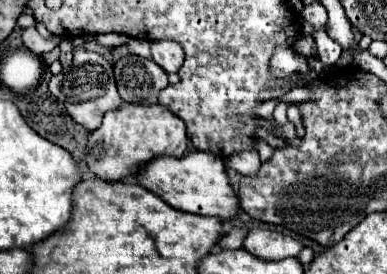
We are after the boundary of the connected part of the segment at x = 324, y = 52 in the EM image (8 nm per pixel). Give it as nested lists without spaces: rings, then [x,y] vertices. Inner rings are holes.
[[[303,20],[301,23],[301,29],[306,34],[311,34],[316,42],[317,51],[320,60],[325,64],[336,64],[339,60],[342,48],[333,41],[323,30],[315,30],[311,24]]]

